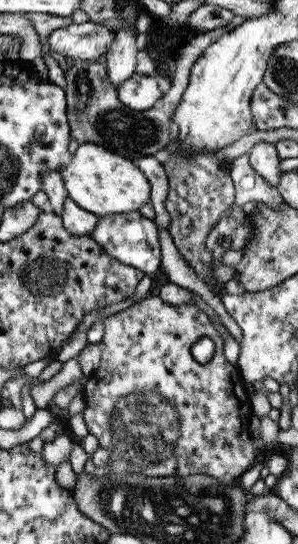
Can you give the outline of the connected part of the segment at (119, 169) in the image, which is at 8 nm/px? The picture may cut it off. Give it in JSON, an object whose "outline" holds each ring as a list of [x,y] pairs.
{"outline":[[[94,143],[73,147],[73,160],[60,169],[67,197],[99,216],[139,210],[151,199],[151,185],[137,163]]]}

